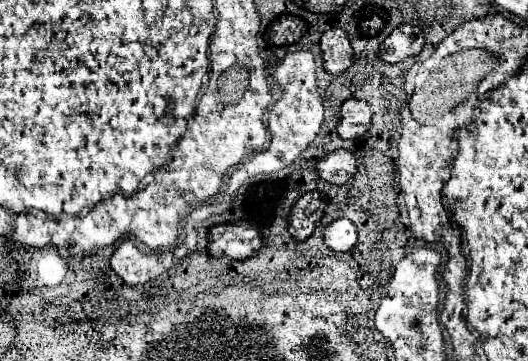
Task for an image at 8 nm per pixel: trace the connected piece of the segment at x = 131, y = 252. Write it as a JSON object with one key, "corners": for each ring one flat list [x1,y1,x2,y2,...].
{"corners":[[125,239,111,255,111,267,121,279,145,283,153,281,155,273,161,275,169,269,169,255,147,255,131,239]]}

